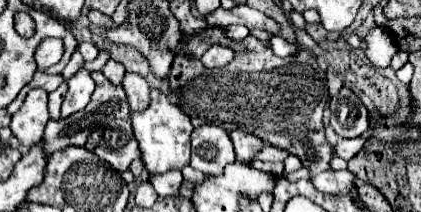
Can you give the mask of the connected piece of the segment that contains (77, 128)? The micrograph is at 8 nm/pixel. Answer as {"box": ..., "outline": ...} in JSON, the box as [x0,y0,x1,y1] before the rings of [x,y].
{"box":[43,73,129,157],"outline":[[[93,73],[91,75],[93,81],[95,81],[95,91],[91,95],[91,101],[87,103],[87,107],[71,117],[65,117],[65,119],[57,119],[57,121],[49,121],[47,127],[45,127],[45,133],[43,133],[43,149],[47,151],[47,157],[55,151],[61,151],[69,145],[79,145],[83,147],[83,143],[87,141],[87,137],[91,135],[91,131],[95,131],[105,119],[109,117],[121,117],[121,119],[129,119],[129,103],[127,103],[127,95],[123,91],[121,85],[113,85],[111,81],[107,81],[103,75],[99,73]]]}

